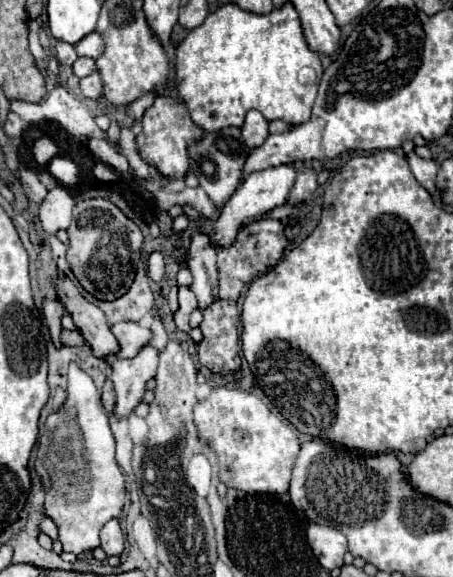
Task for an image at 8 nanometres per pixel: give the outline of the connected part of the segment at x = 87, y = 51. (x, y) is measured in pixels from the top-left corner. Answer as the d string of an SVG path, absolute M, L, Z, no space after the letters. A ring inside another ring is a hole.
M97 32L87 34L87 36L81 38L81 42L77 42L77 46L75 46L75 50L77 50L79 56L87 56L87 58L93 58L93 60L97 60L97 58L103 54L103 48L105 48L103 38L101 38Z

